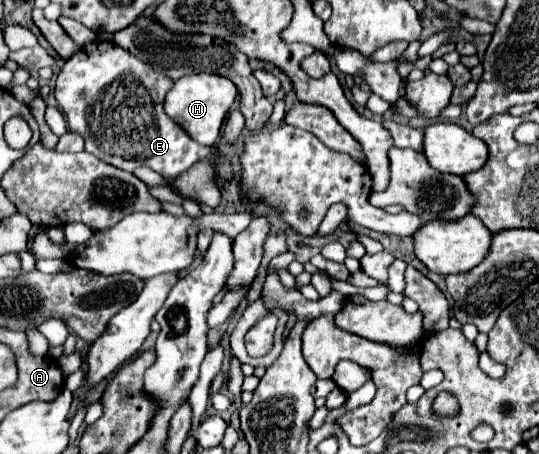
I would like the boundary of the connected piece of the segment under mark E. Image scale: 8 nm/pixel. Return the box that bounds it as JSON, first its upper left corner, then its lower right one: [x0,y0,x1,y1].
[54,41,212,177]

